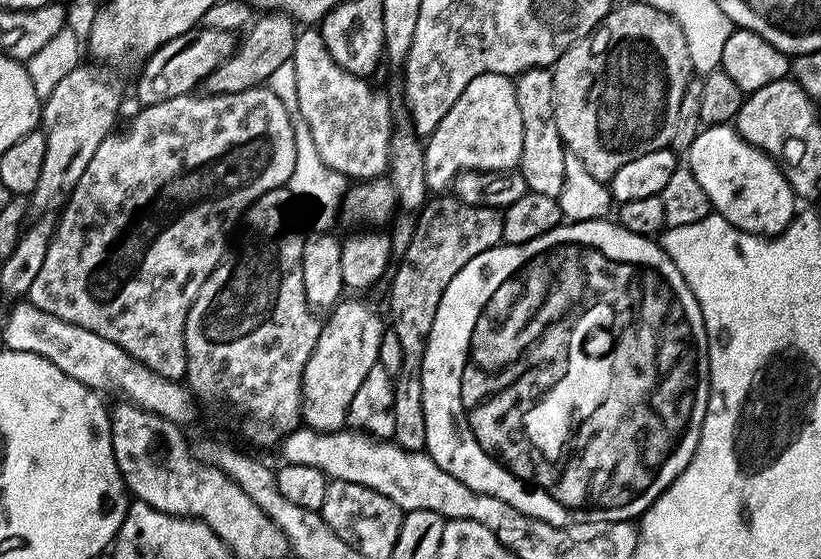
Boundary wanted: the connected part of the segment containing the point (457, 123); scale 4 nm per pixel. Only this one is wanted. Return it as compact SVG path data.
M478 74L458 94L458 102L450 106L446 118L427 137L424 144L424 169L429 193L444 194L451 189L453 180L466 172L510 172L522 158L522 113L518 111L516 82L502 74Z

